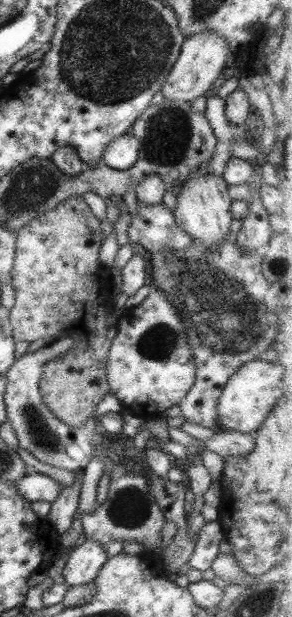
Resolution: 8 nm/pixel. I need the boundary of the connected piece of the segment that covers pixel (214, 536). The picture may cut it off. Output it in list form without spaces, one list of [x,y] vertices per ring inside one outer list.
[[[217,521],[206,522],[202,525],[200,533],[194,542],[193,551],[187,563],[193,569],[208,570],[216,558],[218,544],[224,539],[222,529]]]

